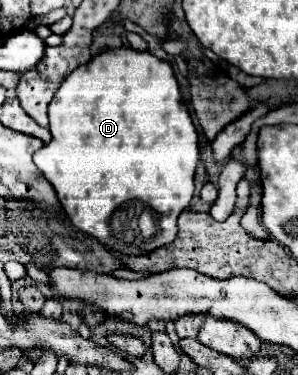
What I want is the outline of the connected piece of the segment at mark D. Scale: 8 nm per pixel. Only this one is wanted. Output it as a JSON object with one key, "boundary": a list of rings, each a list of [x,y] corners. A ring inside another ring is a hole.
{"boundary":[[[110,49],[98,57],[94,57],[90,63],[78,67],[74,73],[70,73],[62,87],[56,91],[52,103],[48,105],[48,115],[50,115],[50,133],[52,133],[52,141],[46,143],[42,149],[38,149],[34,153],[34,163],[38,165],[38,169],[44,173],[44,177],[52,183],[56,195],[60,197],[60,207],[66,215],[66,219],[82,233],[98,239],[108,251],[114,253],[122,253],[128,257],[136,257],[136,255],[144,255],[150,253],[162,245],[168,245],[176,239],[178,227],[176,227],[176,219],[178,215],[188,207],[192,195],[194,195],[194,171],[196,171],[196,163],[198,163],[198,131],[194,127],[192,115],[188,111],[188,107],[182,103],[180,97],[180,87],[176,83],[174,71],[170,67],[170,63],[150,55],[148,51],[138,53],[134,49]],[[128,201],[140,201],[144,207],[150,207],[152,211],[158,213],[158,233],[150,239],[144,239],[140,233],[128,233]]]}

